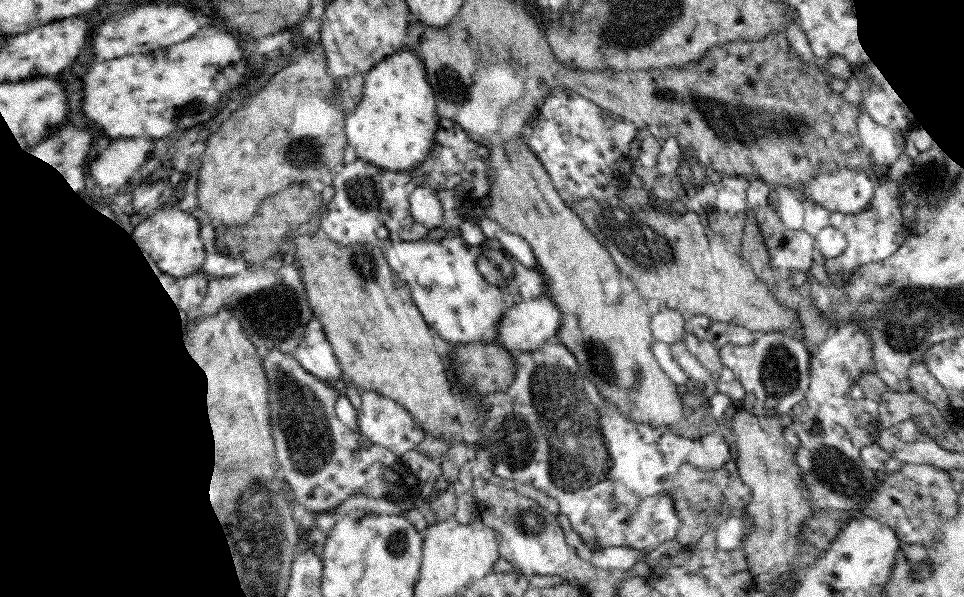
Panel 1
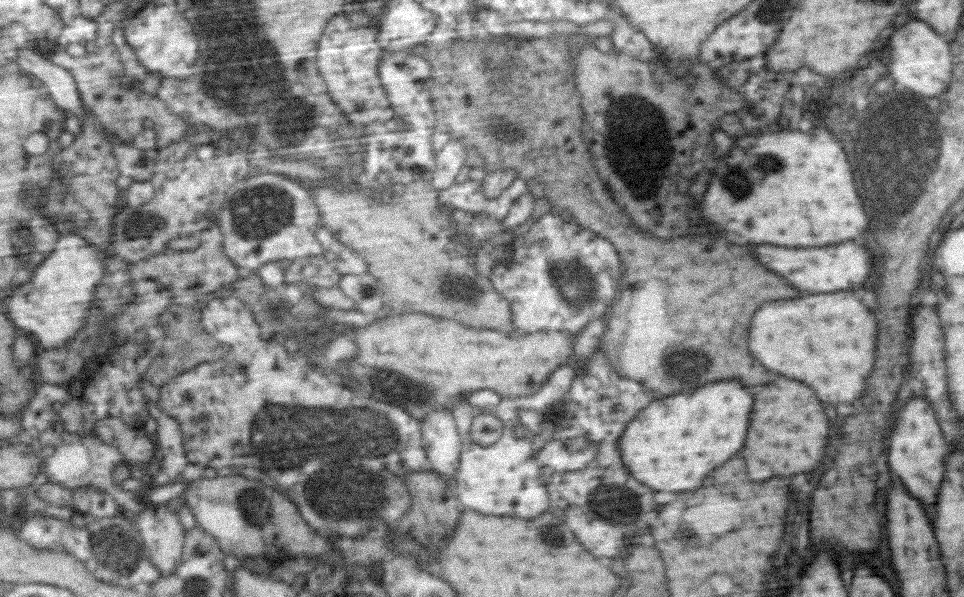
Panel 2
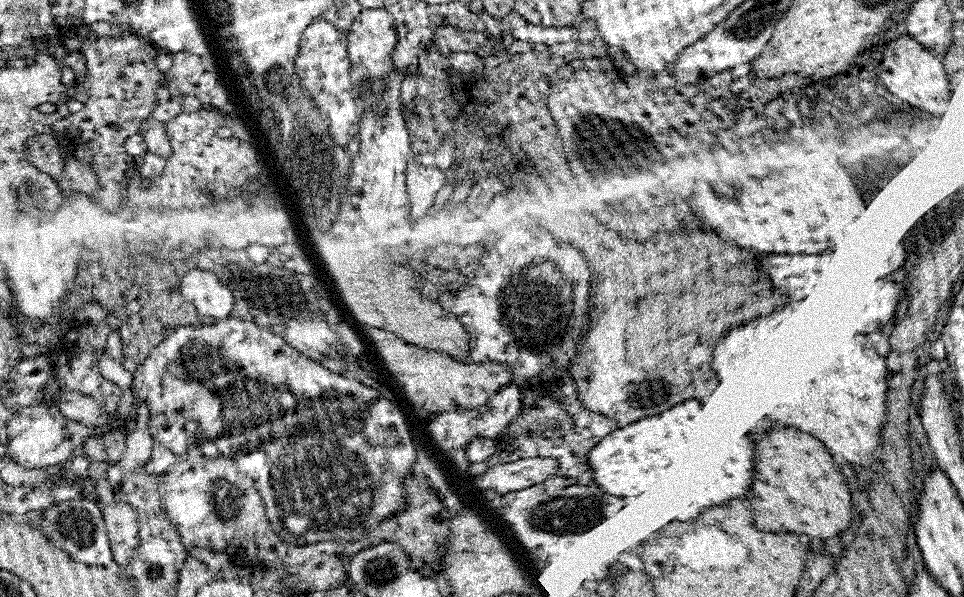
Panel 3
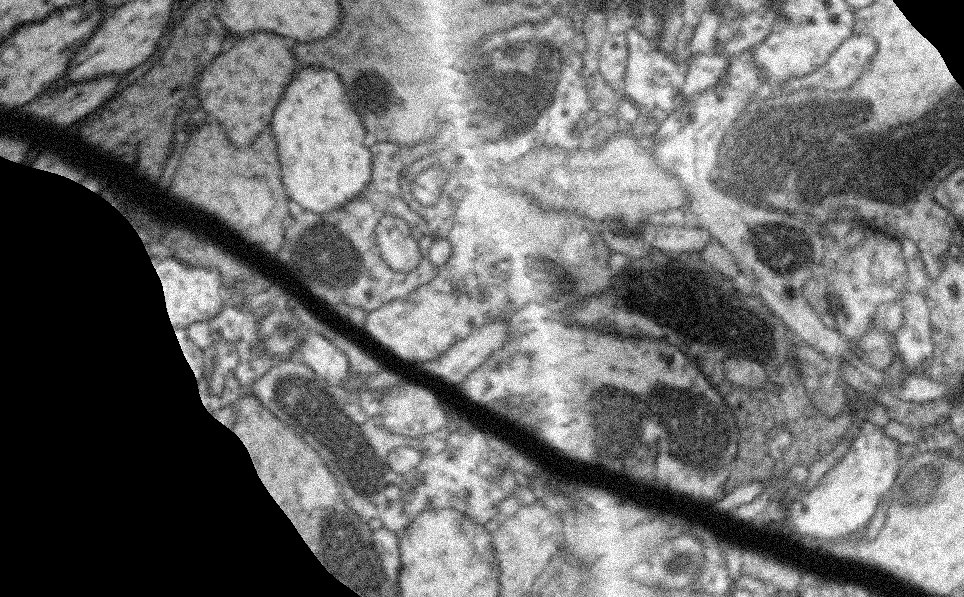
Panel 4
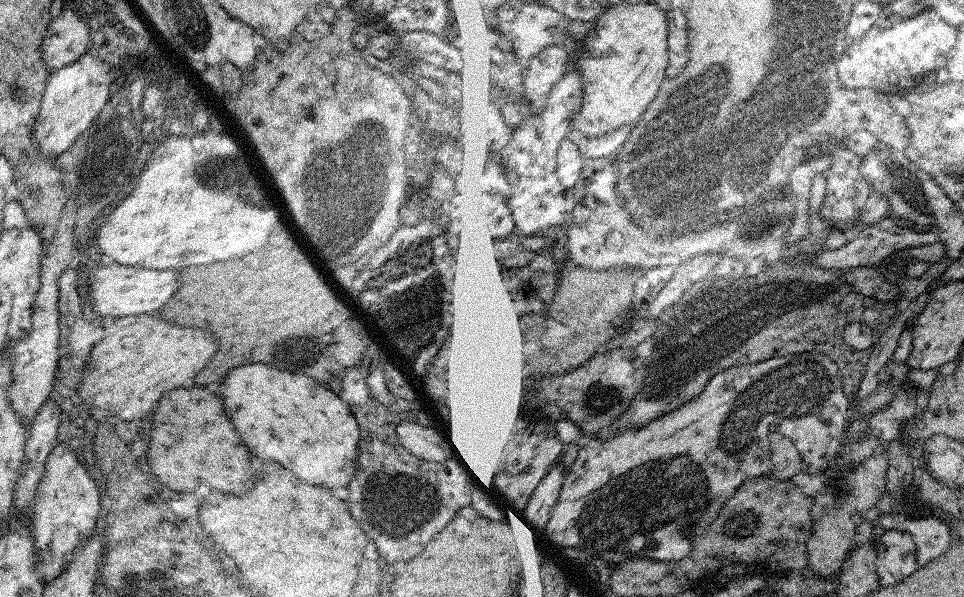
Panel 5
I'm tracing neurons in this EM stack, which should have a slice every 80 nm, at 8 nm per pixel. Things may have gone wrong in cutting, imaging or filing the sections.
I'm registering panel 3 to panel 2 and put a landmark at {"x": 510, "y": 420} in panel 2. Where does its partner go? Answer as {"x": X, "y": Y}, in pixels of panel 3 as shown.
{"x": 448, "y": 441}

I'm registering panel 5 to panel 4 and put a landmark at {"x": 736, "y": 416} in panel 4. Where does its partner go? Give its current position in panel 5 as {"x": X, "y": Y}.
{"x": 811, "y": 353}

